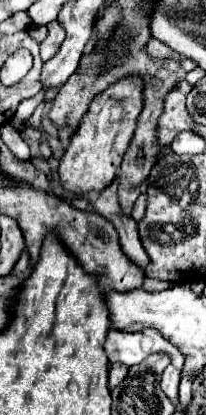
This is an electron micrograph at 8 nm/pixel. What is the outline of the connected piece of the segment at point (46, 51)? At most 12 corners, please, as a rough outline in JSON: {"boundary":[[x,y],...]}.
{"boundary":[[57,21],[49,23],[49,35],[41,43],[41,59],[51,59],[65,33]]}

